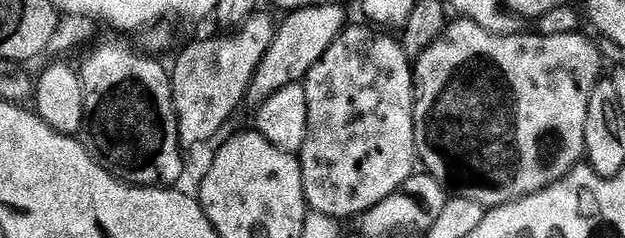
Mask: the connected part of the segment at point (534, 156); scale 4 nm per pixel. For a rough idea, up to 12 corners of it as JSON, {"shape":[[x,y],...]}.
{"shape":[[463,16],[414,62],[419,165],[486,208],[585,157],[584,32]]}

